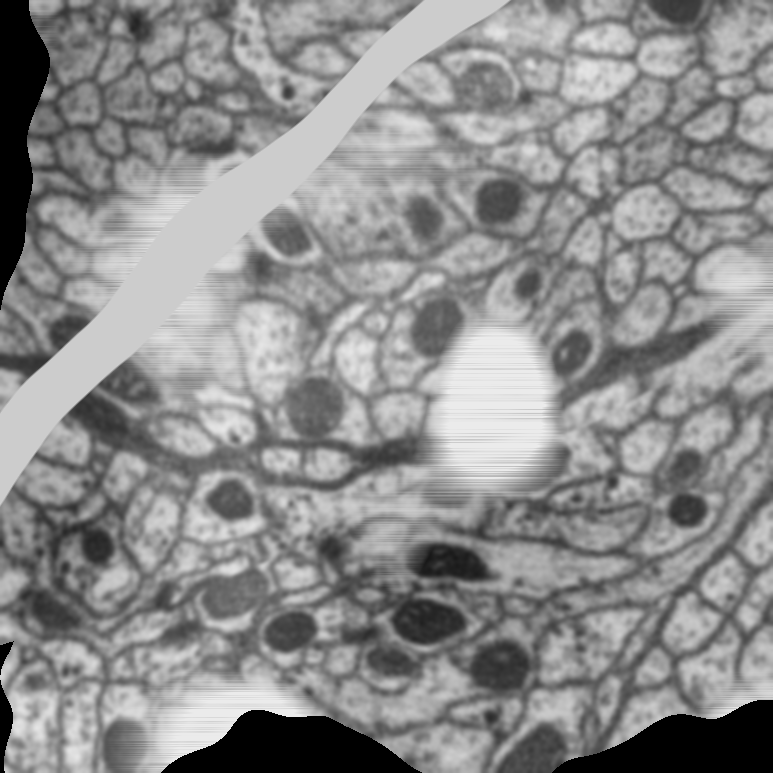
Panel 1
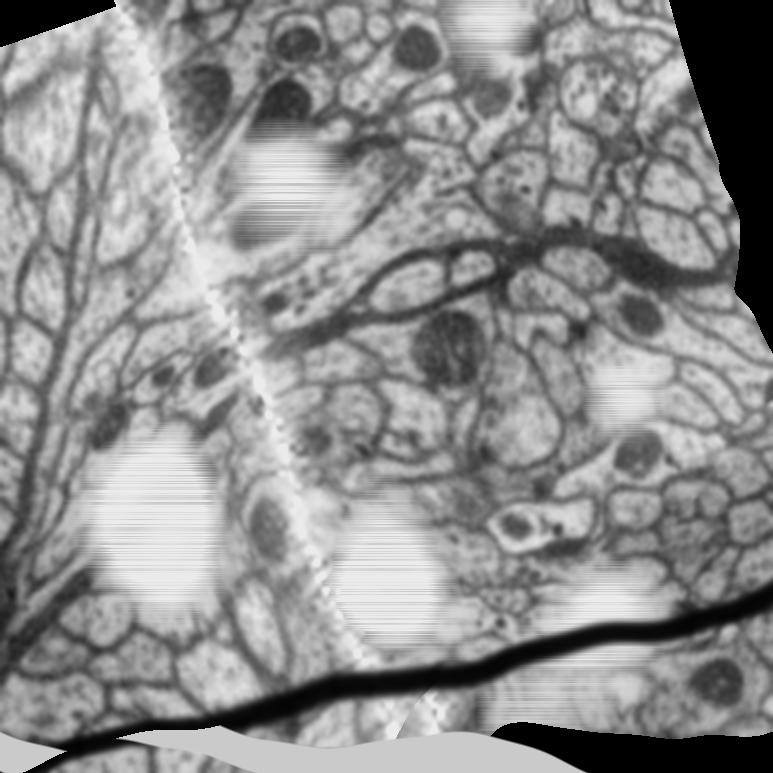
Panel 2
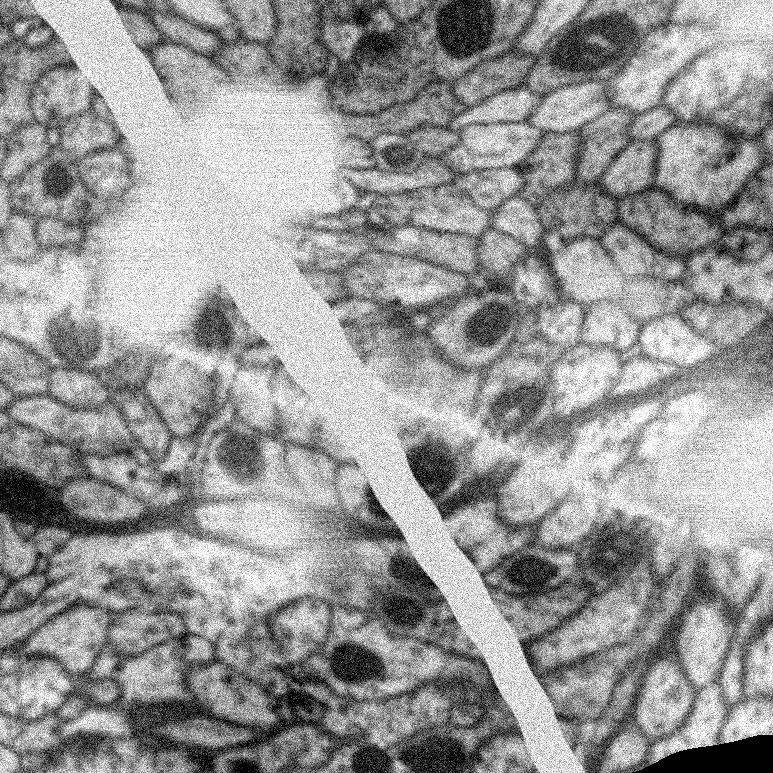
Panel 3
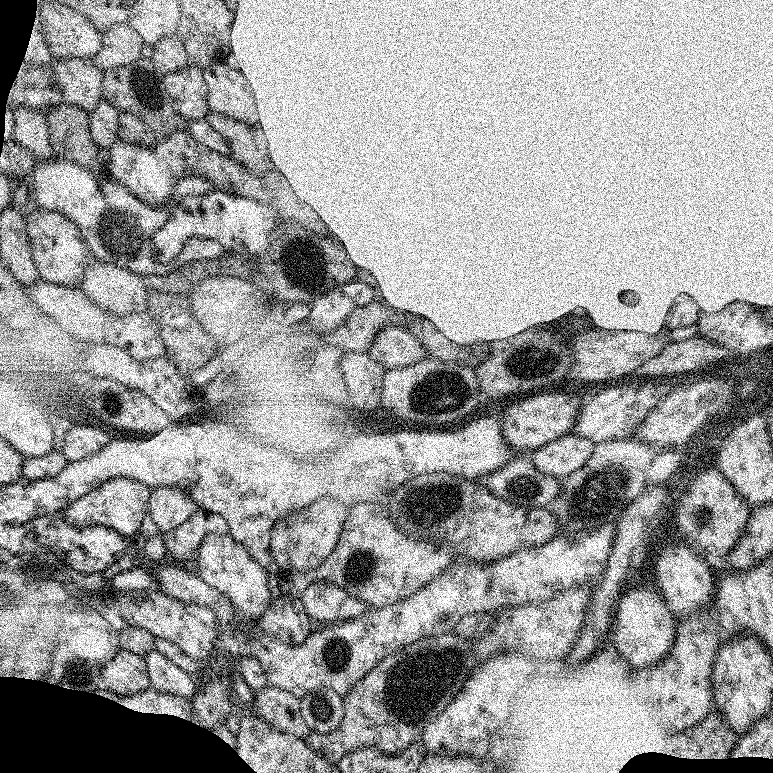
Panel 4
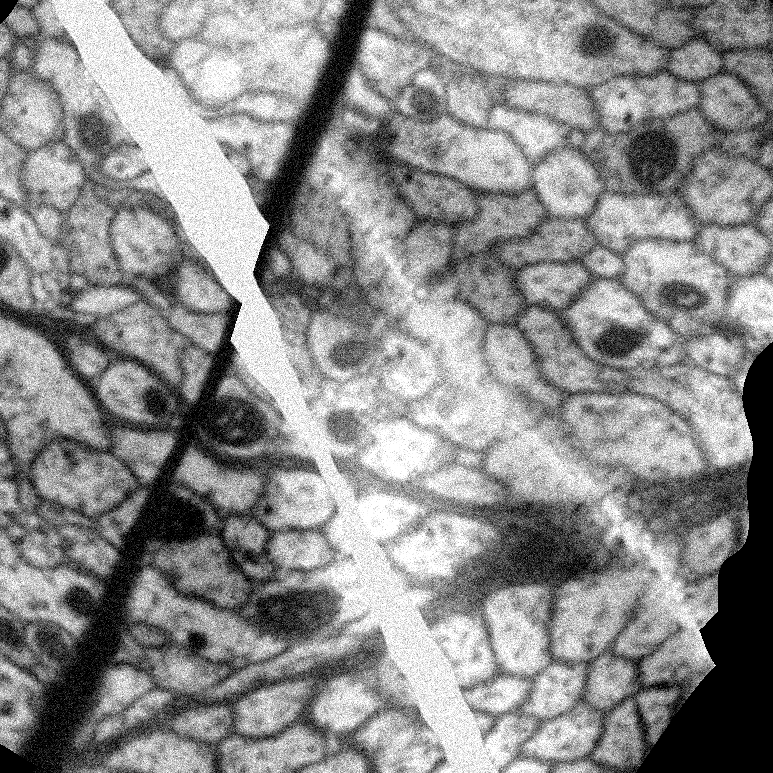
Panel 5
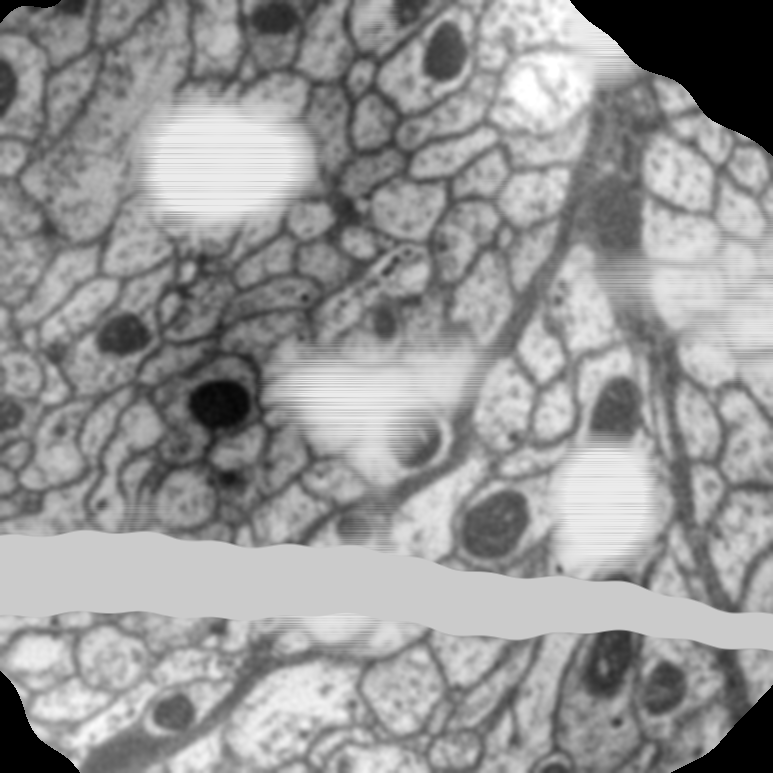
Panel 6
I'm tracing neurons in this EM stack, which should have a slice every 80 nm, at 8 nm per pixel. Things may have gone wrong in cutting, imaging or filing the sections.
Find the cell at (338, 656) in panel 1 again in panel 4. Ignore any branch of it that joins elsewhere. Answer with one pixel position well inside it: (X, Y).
(280, 710)

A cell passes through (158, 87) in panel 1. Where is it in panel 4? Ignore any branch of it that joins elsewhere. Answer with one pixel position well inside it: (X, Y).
(188, 94)

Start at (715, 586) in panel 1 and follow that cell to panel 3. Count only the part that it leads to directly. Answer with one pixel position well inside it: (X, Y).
(705, 636)

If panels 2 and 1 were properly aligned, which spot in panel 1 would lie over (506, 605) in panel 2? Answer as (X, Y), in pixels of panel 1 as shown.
(265, 97)

